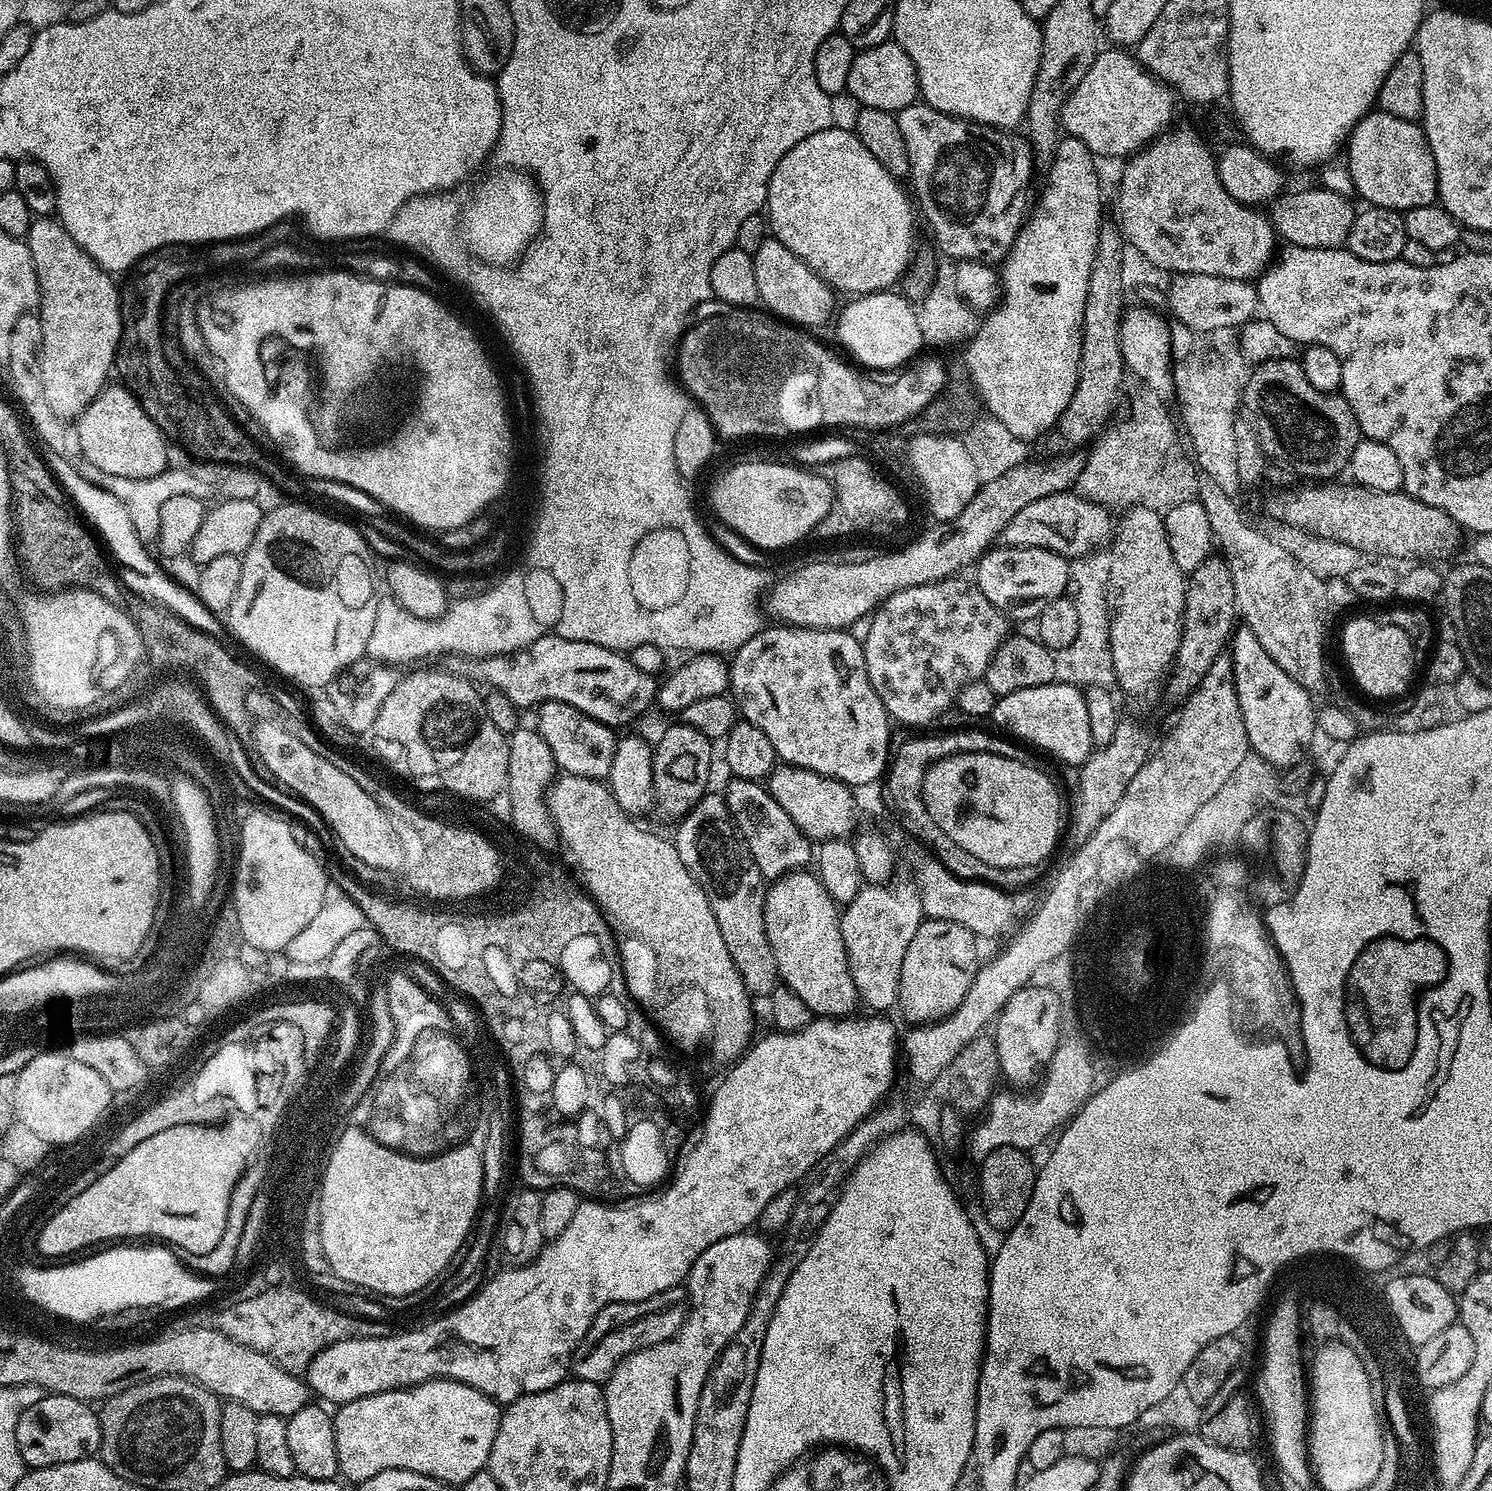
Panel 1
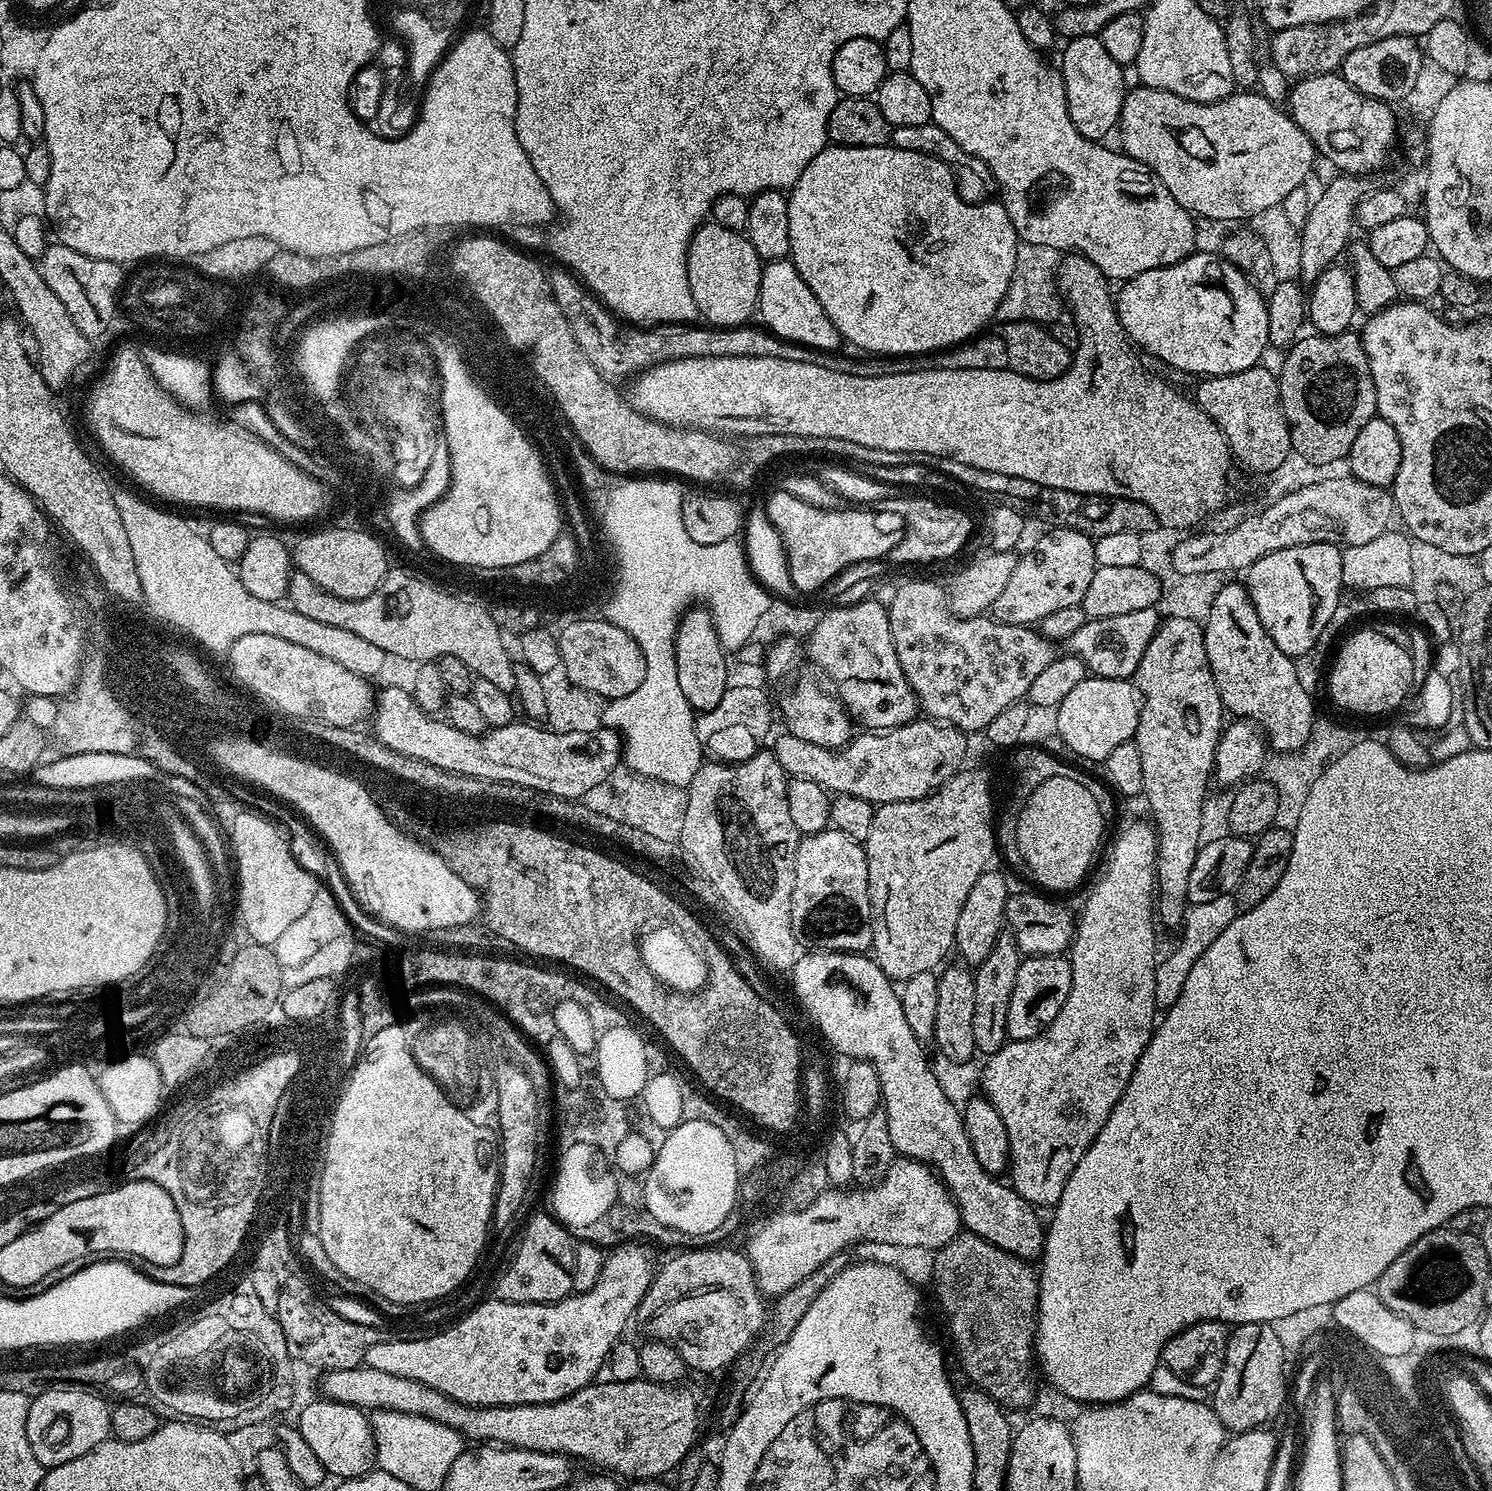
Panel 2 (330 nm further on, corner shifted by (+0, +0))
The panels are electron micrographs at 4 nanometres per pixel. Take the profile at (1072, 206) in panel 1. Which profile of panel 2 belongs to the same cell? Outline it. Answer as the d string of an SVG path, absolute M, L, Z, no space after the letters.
M1099 35L1074 37L1067 41L1064 57L1058 63L1060 77L1064 79L1066 106L1070 110L1070 122L1088 140L1097 142L1105 139L1108 131L1115 129L1120 122L1120 111L1124 105L1125 69L1102 46Z

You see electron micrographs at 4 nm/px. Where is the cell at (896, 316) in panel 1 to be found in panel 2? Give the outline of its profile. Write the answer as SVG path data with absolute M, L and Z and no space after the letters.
M791 259L769 260L763 265L760 274L760 302L758 316L763 327L784 340L792 340L796 345L819 350L836 350L842 344L840 332L830 322L822 310L822 302L814 298L810 286L798 274Z

